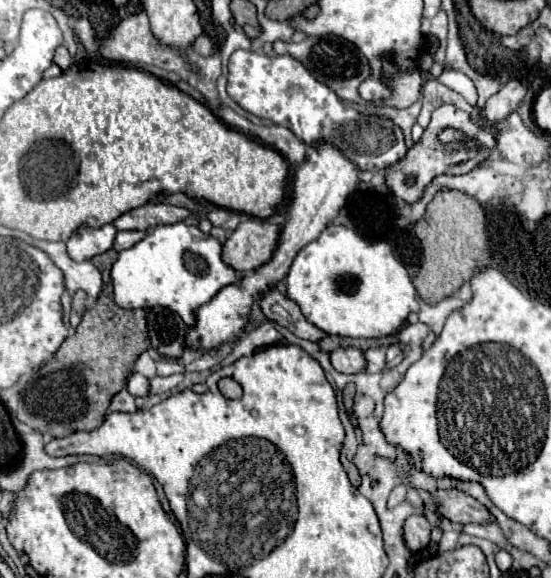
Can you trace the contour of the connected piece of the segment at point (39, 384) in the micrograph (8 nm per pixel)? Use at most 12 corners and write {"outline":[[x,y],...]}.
{"outline":[[102,292],[24,386],[18,420],[94,430],[150,346],[146,310]]}

